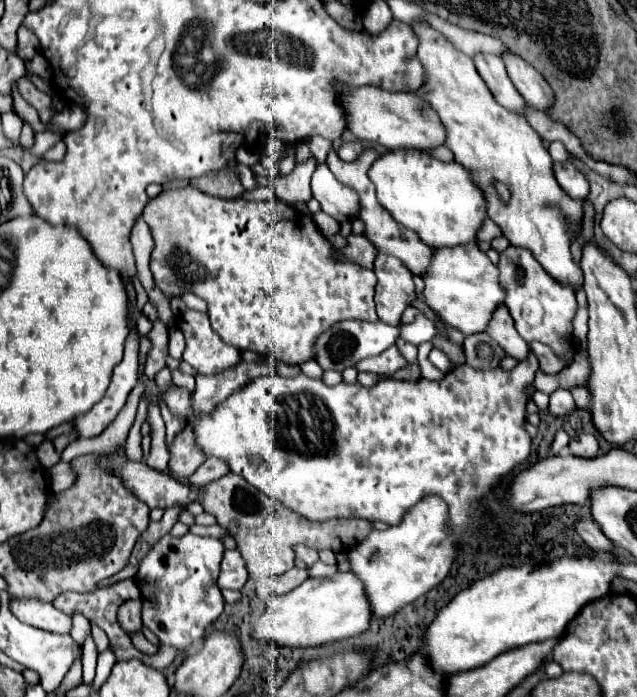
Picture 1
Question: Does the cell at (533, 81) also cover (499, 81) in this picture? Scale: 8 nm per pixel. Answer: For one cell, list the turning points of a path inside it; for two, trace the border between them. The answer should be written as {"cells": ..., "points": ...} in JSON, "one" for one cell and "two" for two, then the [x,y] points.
{"cells":"two","points":[[502,57],[513,86],[517,88],[519,94],[525,99],[528,107]]}

